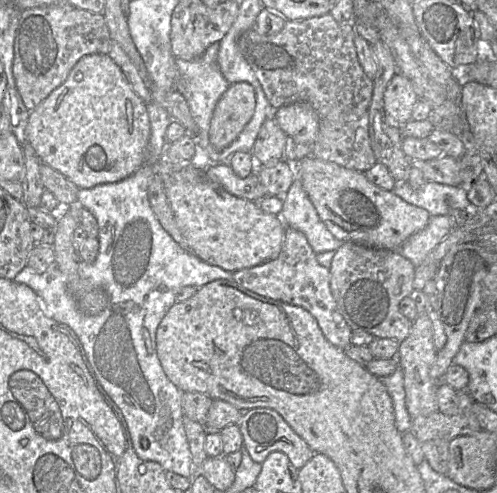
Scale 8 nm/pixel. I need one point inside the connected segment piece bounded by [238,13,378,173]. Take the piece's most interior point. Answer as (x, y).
(314, 60)

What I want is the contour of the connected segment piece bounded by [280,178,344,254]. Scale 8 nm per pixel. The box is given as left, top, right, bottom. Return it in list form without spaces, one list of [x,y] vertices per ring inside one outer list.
[[[299,178],[281,198],[284,203],[281,219],[286,226],[302,232],[316,254],[336,251],[343,245],[344,242],[338,240],[319,217]]]

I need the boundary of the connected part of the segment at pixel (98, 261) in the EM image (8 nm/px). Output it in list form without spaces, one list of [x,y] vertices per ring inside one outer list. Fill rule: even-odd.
[[[148,102],[150,138],[145,163],[129,177],[114,183],[96,185],[78,190],[78,205],[88,210],[97,220],[99,252],[92,263],[80,261],[78,274],[64,275],[57,266],[44,273],[23,268],[14,278],[17,283],[28,285],[39,297],[46,313],[55,321],[70,327],[80,341],[100,385],[120,409],[132,439],[137,456],[145,461],[159,463],[165,471],[190,477],[192,455],[185,428],[181,392],[165,374],[156,348],[156,332],[159,323],[177,302],[177,294],[186,286],[200,288],[219,279],[232,280],[233,272],[210,265],[189,250],[182,248],[162,227],[155,216],[148,198],[150,179],[155,174],[154,164],[164,158],[168,142],[166,131],[172,117],[160,104]],[[95,287],[103,288],[109,296],[108,306],[97,315],[86,315],[78,307],[78,299]]]

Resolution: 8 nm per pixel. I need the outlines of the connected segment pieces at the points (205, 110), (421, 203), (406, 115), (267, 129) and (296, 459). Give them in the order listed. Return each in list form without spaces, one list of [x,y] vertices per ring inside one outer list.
[[[219,42],[213,43],[201,56],[193,60],[175,59],[179,71],[177,90],[187,101],[197,127],[202,129],[210,128],[214,109],[230,86],[218,66],[219,44]]]
[[[428,181],[422,188],[413,190],[407,182],[398,182],[392,190],[406,201],[428,210],[433,216],[450,215],[451,209],[478,213],[480,210],[469,199],[468,190],[447,184]]]
[[[395,75],[385,92],[384,107],[387,123],[402,128],[412,120],[412,113],[419,101],[411,81],[401,75]]]
[[[267,118],[251,152],[263,166],[272,166],[284,159],[286,140],[287,134],[280,128],[276,119]]]
[[[254,408],[240,410],[242,412],[239,428],[243,437],[243,447],[248,451],[252,460],[262,464],[268,455],[275,451],[285,453],[291,464],[301,469],[314,455],[308,444],[294,432],[279,413],[270,408]]]

